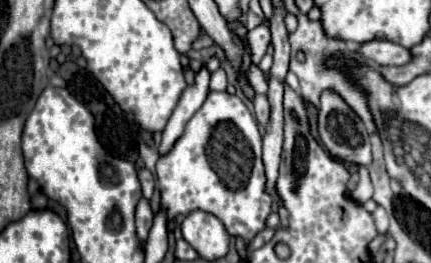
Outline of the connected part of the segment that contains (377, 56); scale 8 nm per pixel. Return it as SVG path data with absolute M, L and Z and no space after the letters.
M371 40L361 46L361 56L377 66L405 66L411 60L407 48L391 40Z

